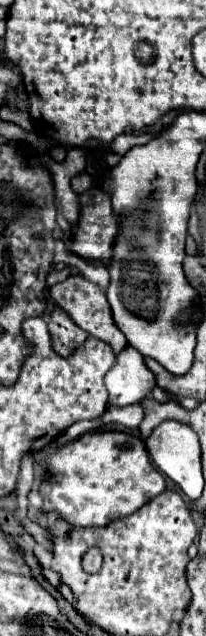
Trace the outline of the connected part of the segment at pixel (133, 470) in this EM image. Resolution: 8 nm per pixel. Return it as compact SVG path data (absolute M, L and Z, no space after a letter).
M87 432L73 440L71 444L65 444L63 448L47 446L41 452L33 454L35 460L47 462L49 478L41 484L43 494L43 510L51 512L57 510L61 518L71 522L73 526L89 528L89 526L105 526L115 518L125 518L133 512L137 512L145 502L149 502L153 496L159 496L165 490L165 478L163 474L153 468L149 454L143 446L143 442L131 434L125 432Z

